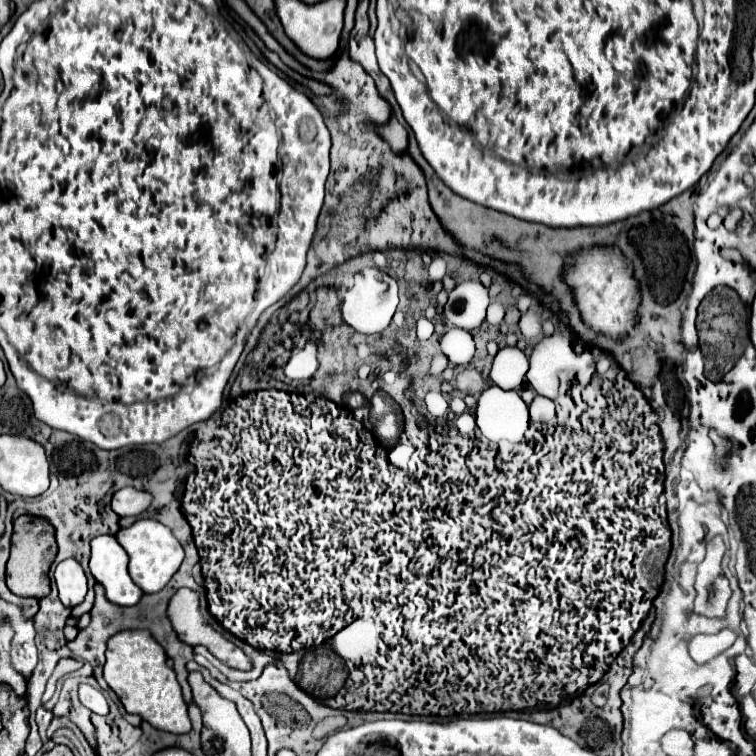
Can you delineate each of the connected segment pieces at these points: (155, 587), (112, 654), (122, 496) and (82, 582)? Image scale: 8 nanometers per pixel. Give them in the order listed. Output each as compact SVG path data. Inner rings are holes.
M137 519L131 527L119 529L115 539L127 551L127 555L129 555L129 575L131 575L133 583L143 593L161 591L169 583L169 579L173 577L173 573L179 569L179 565L183 561L183 547L175 539L175 535L171 533L171 529L161 525L155 519Z
M121 631L107 641L107 661L103 677L107 685L117 693L127 713L139 715L151 727L169 733L189 733L191 721L187 705L181 697L175 671L167 667L167 655L161 645L155 643L149 631Z
M123 487L119 489L113 499L111 499L111 509L119 517L129 517L129 515L139 515L143 513L151 503L151 495L147 491L139 491L133 487Z
M65 559L55 569L55 581L59 589L59 599L65 607L75 607L83 603L87 595L87 577L83 567L75 559Z

